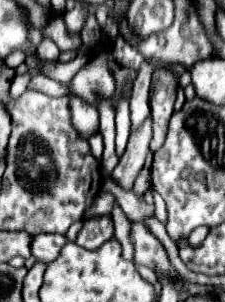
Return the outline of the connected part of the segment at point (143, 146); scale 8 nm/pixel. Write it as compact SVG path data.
M146 118L146 122L142 126L138 126L138 130L130 132L126 152L120 156L116 168L112 170L114 180L122 188L132 190L134 178L142 170L146 154L150 152L150 138L152 138L152 122L150 122L150 118Z

